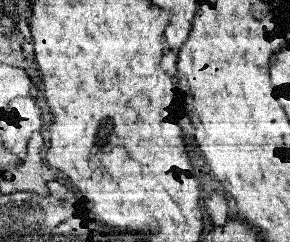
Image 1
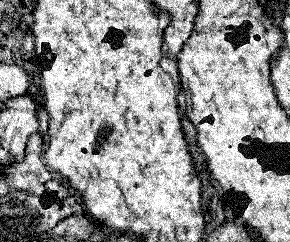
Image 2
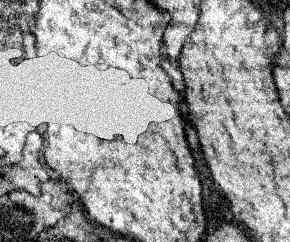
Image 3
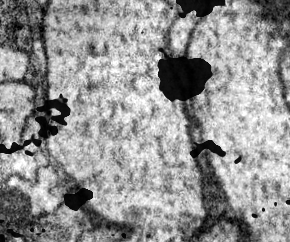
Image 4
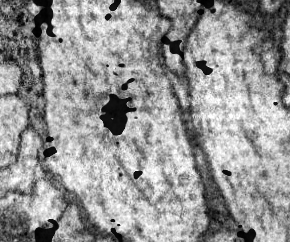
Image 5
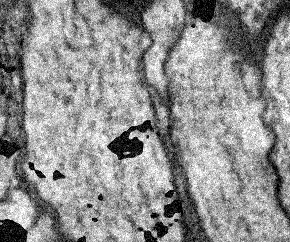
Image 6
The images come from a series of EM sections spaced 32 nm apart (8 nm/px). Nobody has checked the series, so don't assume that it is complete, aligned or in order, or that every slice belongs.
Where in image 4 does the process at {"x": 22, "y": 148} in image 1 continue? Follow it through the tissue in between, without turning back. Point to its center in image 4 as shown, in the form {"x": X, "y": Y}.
{"x": 15, "y": 101}

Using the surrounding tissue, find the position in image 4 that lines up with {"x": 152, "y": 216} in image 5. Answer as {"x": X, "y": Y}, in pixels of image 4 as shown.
{"x": 151, "y": 207}

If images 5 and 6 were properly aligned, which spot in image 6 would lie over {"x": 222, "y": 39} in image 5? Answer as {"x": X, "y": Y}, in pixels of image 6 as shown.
{"x": 203, "y": 54}

